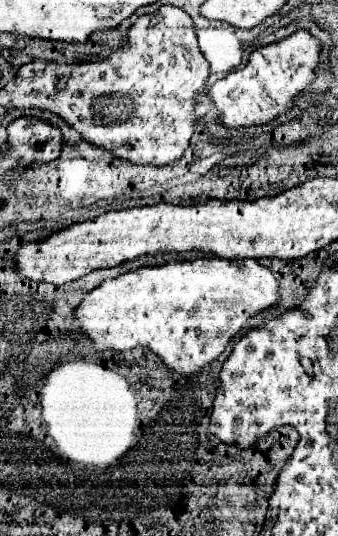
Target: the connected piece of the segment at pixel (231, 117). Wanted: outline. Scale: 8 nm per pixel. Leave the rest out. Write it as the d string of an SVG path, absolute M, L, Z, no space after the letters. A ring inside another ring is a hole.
M296 30L280 42L256 48L242 70L230 72L222 80L216 80L210 88L208 96L218 110L216 124L228 130L262 126L292 110L296 106L296 98L316 80L320 54L322 42L308 30Z

